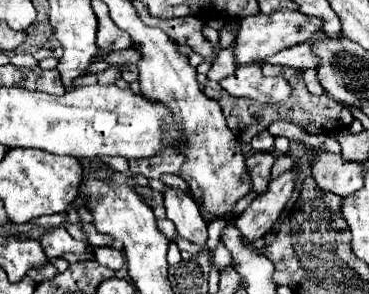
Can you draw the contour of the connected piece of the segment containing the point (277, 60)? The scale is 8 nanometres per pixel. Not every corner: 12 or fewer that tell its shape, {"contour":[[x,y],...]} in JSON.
{"contour":[[311,43],[279,51],[267,63],[291,67],[313,67]]}

